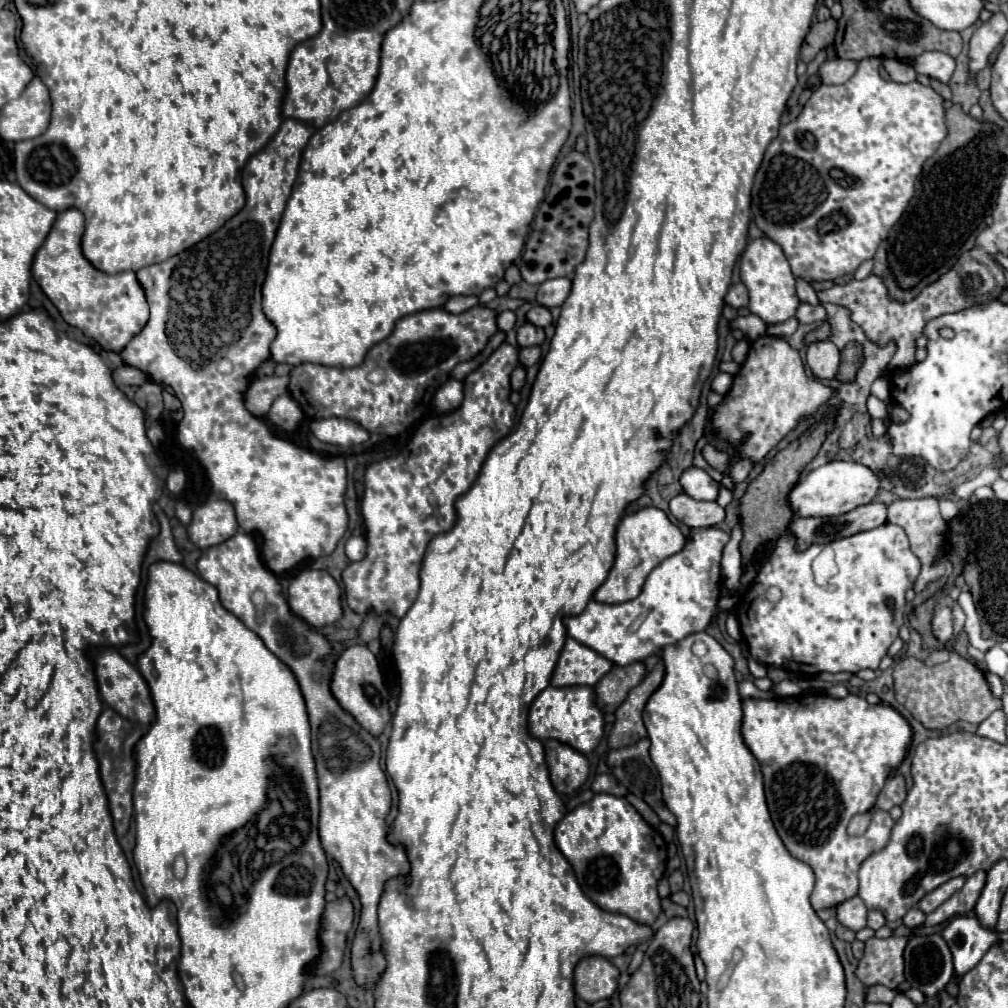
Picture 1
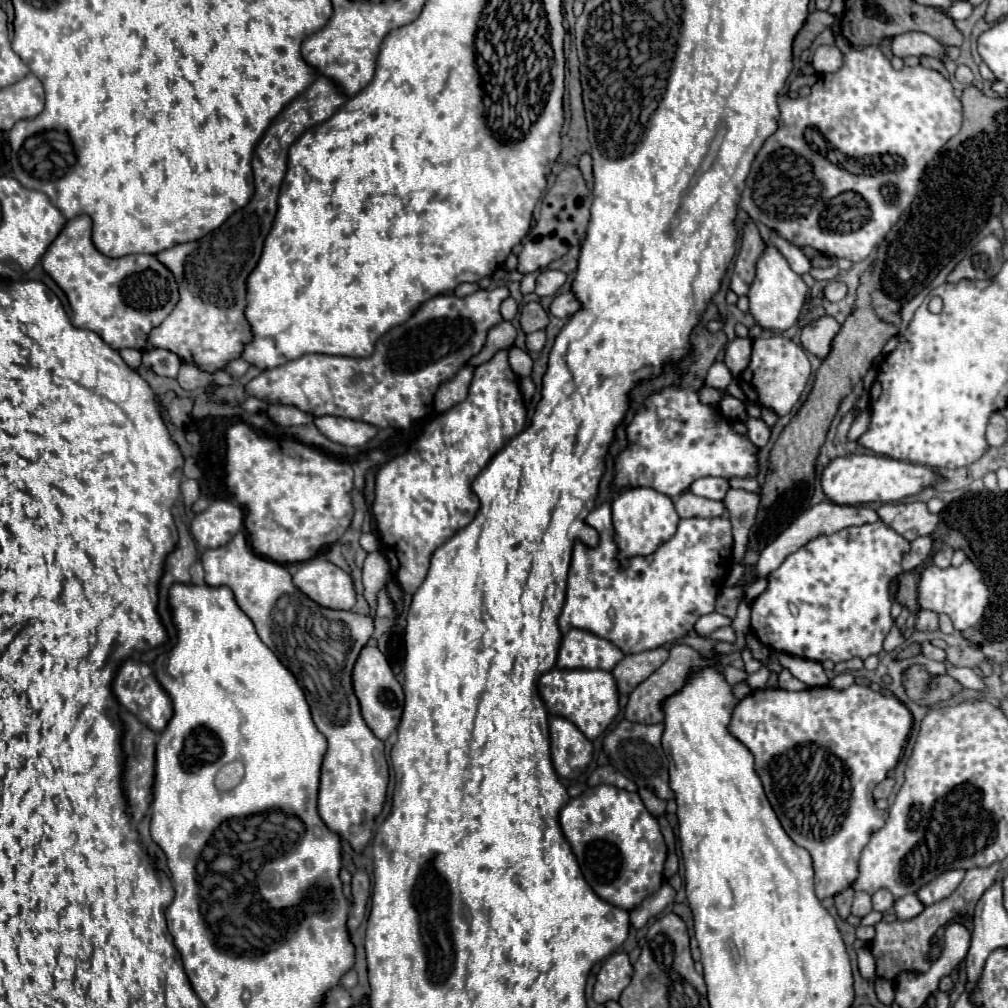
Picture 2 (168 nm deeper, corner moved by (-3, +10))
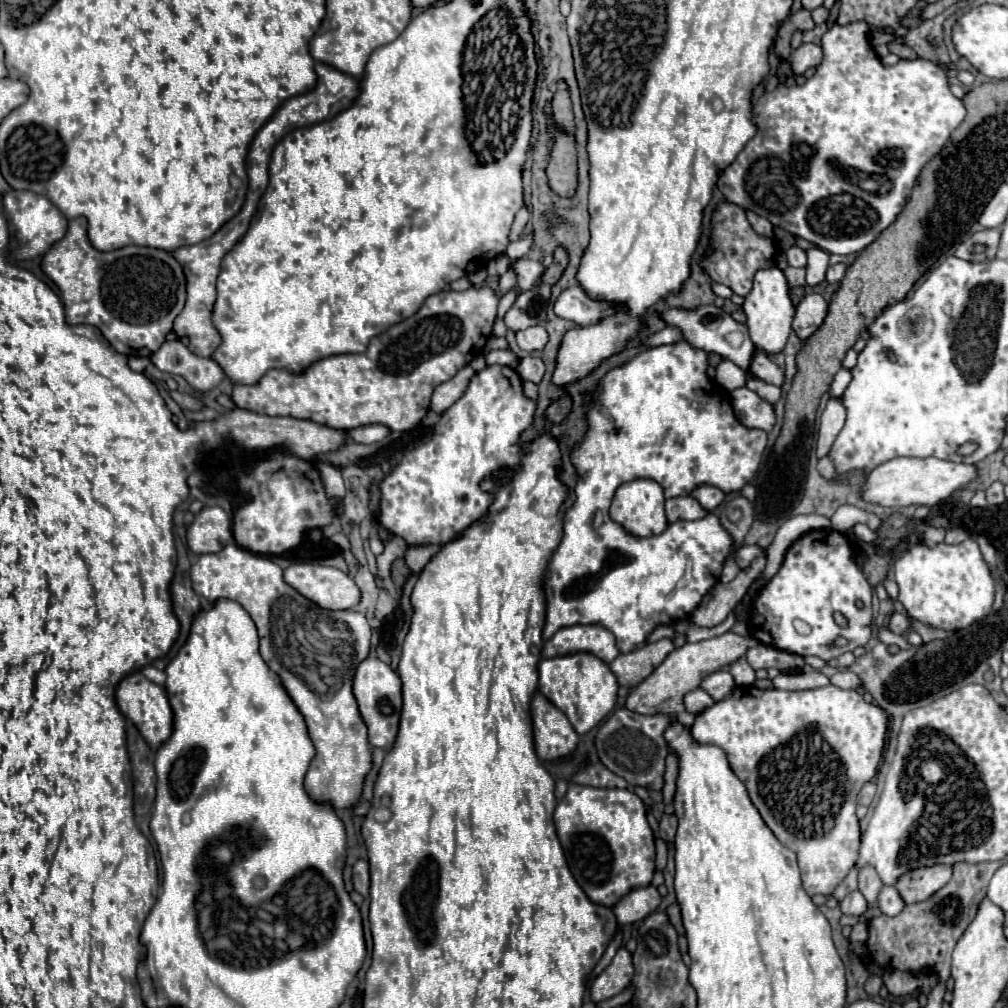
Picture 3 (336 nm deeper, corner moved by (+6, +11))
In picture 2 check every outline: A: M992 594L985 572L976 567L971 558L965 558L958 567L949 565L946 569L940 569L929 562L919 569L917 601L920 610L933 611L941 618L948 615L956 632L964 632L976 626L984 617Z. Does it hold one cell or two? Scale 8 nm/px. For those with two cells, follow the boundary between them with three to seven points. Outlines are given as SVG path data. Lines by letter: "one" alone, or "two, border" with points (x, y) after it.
A: one

